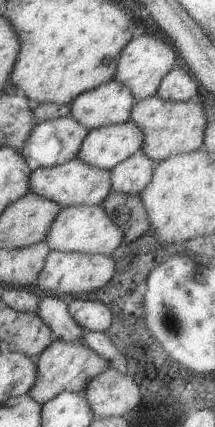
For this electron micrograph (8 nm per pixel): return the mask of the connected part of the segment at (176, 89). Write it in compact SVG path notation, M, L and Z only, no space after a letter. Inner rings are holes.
M180 62L161 79L156 94L164 101L188 101L197 90L197 82Z

